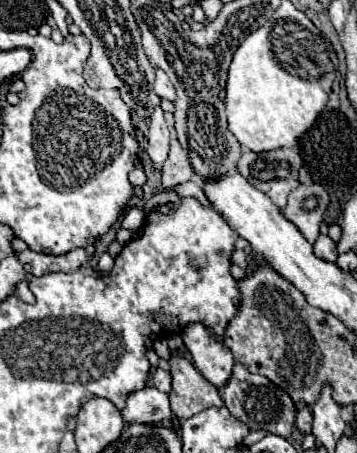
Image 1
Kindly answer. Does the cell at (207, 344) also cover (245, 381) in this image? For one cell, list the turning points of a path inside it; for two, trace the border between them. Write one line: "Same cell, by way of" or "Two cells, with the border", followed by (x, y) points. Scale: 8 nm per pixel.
Two cells, with the border (220, 389), (228, 381), (235, 361)

